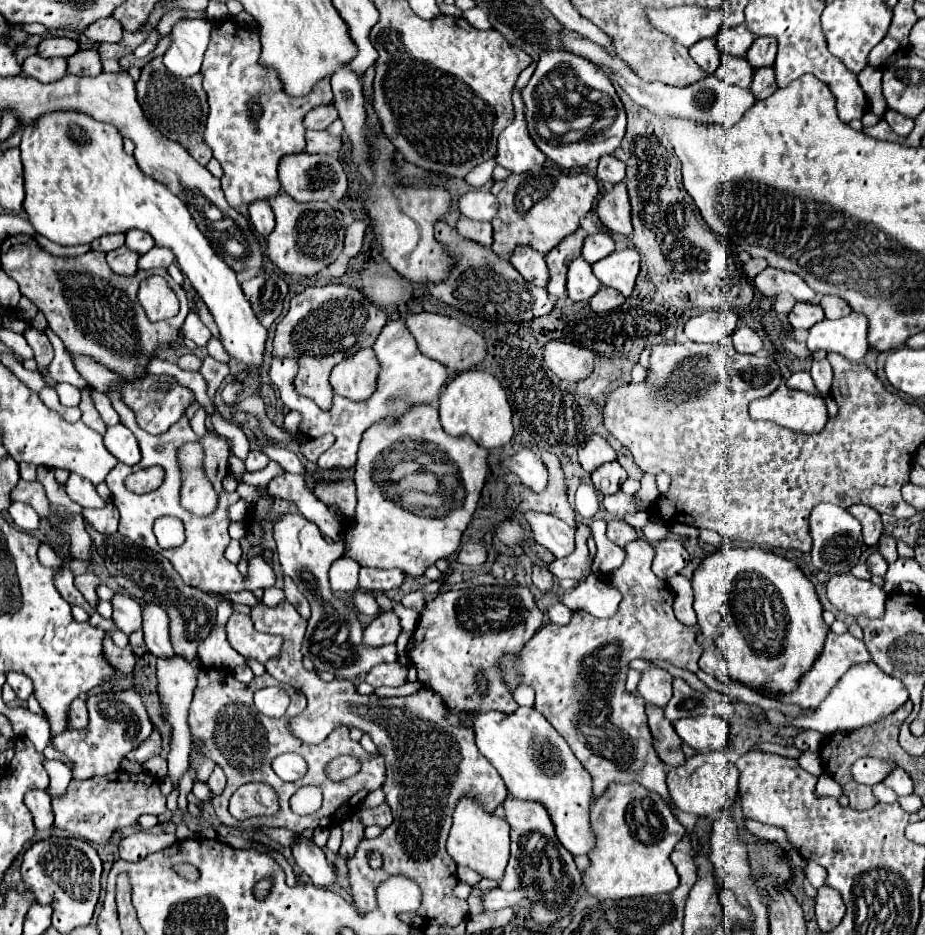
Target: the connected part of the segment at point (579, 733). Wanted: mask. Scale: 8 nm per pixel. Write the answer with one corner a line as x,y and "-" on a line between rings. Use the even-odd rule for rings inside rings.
635,539
625,547
625,553
627,555
623,565
605,575
605,579
622,594
617,615
601,621
589,613
573,613
567,625
543,625
541,631
535,633
533,639
523,647
523,679
515,675
511,683
529,683
535,689
535,709
541,711
541,715
557,729
559,735
563,735
575,757
589,771
593,779
593,799
599,799
611,783
637,781
645,789
659,793
661,799
673,809
665,785
665,765
653,749
653,739
647,727
645,701
631,701
631,695
619,687
623,687
627,677
627,663
633,659
667,659
681,669
697,673
697,661
703,653
701,645
697,643
699,627
689,627
675,619
671,611
671,591
667,583
651,571
651,561
655,557
653,547
643,539

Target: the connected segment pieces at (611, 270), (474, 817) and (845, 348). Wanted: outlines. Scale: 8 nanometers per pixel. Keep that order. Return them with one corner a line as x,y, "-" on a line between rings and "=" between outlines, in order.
635,249
613,251
605,259
591,265
601,285
613,287
625,297
631,295
635,279
639,275
639,253
=
463,797
453,815
453,827
447,839
447,851
457,865
469,867
487,879
501,879
509,861
509,827
505,819
487,815
473,799
=
849,313
835,321
823,319
809,329
807,349
835,351
851,361
861,361
869,349
867,327
869,321
861,313

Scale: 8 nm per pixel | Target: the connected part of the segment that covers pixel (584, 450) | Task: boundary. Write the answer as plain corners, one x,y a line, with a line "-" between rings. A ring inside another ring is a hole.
591,435
583,447
579,449
579,465
591,473
593,467
599,467
599,463
607,463
607,461
615,461
617,455
613,451
613,447
601,437
601,435

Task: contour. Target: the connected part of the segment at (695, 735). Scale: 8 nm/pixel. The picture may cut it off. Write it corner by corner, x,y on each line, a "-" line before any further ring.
717,715
679,719
673,727
677,735
699,753
725,749
729,741
729,723

